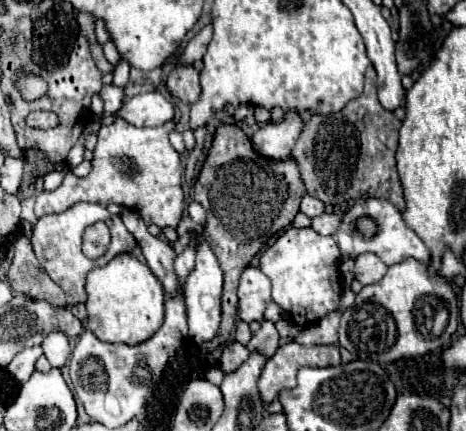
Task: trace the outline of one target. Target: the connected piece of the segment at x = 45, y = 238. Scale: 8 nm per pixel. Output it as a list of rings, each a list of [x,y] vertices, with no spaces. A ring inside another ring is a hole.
[[[77,202],[75,206],[71,206],[65,212],[47,214],[47,216],[39,218],[39,222],[33,228],[31,244],[33,244],[39,264],[45,268],[45,272],[51,276],[51,280],[63,288],[63,292],[67,296],[67,304],[71,304],[71,306],[87,300],[87,292],[85,292],[87,272],[91,272],[95,266],[103,266],[103,264],[111,262],[111,258],[115,258],[119,254],[131,254],[133,248],[137,246],[133,234],[123,226],[119,216],[113,216],[113,214],[109,214],[107,208],[103,208],[99,204],[89,204],[89,202]],[[99,220],[103,220],[111,230],[111,246],[109,246],[107,254],[101,256],[99,260],[89,260],[81,252],[81,238],[83,238],[85,228]]]

